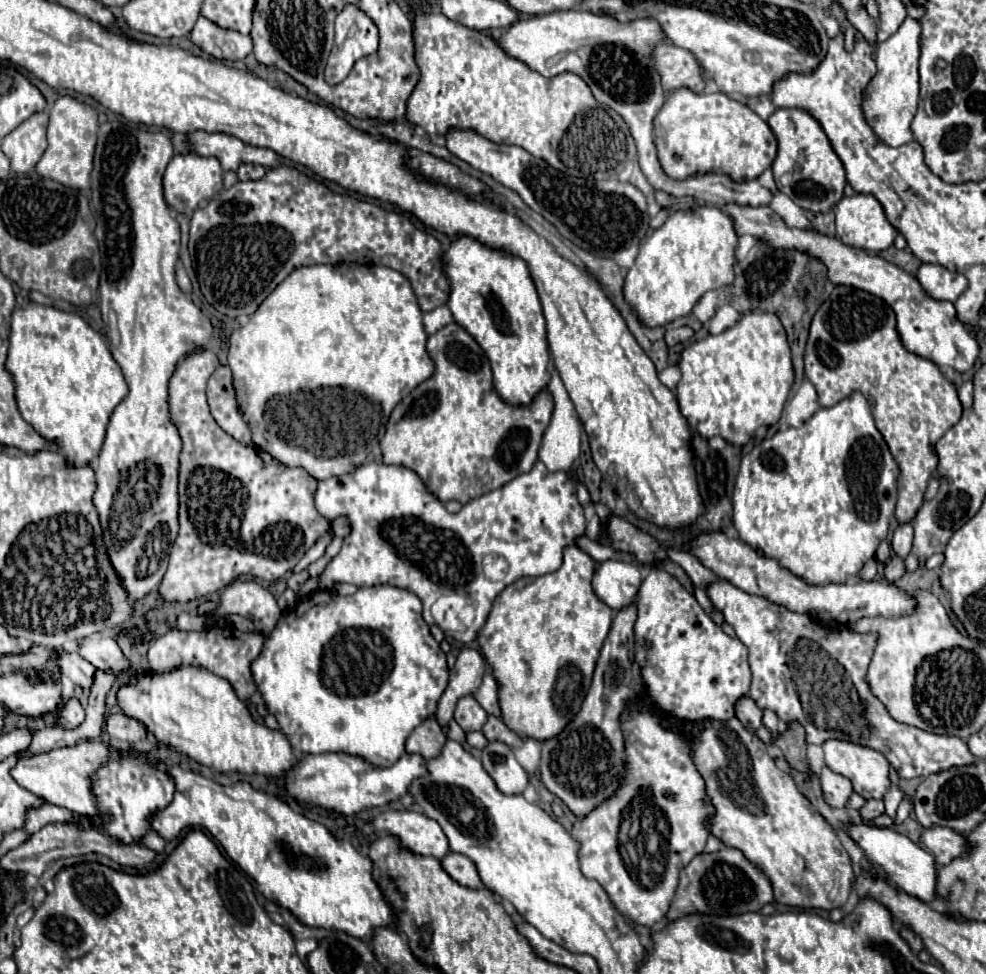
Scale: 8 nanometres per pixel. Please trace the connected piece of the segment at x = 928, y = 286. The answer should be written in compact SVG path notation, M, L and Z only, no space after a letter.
M923 263L917 271L917 279L933 299L945 299L955 303L957 297L967 289L967 279L961 273L951 273L949 269L941 265L929 265Z

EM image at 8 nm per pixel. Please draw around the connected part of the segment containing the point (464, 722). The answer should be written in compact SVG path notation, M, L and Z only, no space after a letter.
M467 695L467 697L459 699L459 703L457 703L455 721L463 727L465 733L481 731L481 727L487 721L487 713L485 713L485 709L471 695Z

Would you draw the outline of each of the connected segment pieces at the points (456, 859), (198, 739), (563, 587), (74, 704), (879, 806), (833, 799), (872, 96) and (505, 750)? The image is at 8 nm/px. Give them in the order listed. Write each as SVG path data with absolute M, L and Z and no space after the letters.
M449 853L441 861L441 865L457 883L461 883L465 887L471 887L471 889L481 889L483 887L481 879L479 879L479 873L477 873L477 867L469 857L459 855L459 853Z
M181 667L181 669L165 673L165 675L153 673L153 671L149 675L141 673L141 675L137 675L135 681L129 681L119 689L117 699L119 699L119 707L123 709L123 713L145 723L147 731L153 733L157 741L169 745L173 751L187 755L189 759L193 759L205 767L211 767L213 771L219 771L219 773L239 771L239 773L247 773L247 775L261 773L265 777L283 777L299 763L299 757L295 755L295 751L283 731L269 729L263 723L257 723L251 717L249 707L237 697L237 693L233 691L233 687L227 679L221 679L199 667Z
M575 545L565 547L563 565L555 573L541 577L521 577L507 585L493 601L493 609L481 629L477 641L481 653L493 669L493 677L499 683L499 705L503 721L509 729L523 737L539 741L555 737L579 711L581 701L591 685L591 675L599 649L609 633L613 609L605 605L593 591L591 579L595 573L595 559Z
M69 699L61 709L59 709L59 723L61 727L67 727L67 729L73 729L77 725L81 725L85 719L85 711L83 707L79 705L77 699Z
M869 799L861 809L859 809L859 813L861 813L861 817L863 817L863 821L869 821L869 819L875 819L875 817L879 817L881 813L883 813L883 801L879 799Z
M823 767L821 775L819 775L819 781L821 781L823 799L831 807L845 807L849 795L853 793L853 787L851 787L849 779L845 779L843 775L833 773L829 767Z
M909 15L889 39L877 49L877 75L863 95L863 111L869 125L881 141L891 147L905 145L913 139L911 121L919 104L919 51L921 51L921 21Z
M501 741L489 743L483 749L481 763L483 763L485 771L493 777L497 789L505 795L523 793L525 787L529 785L527 771L515 759L513 749Z

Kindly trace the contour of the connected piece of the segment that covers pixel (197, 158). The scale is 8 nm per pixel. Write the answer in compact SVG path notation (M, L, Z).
M195 151L177 153L171 157L165 175L163 175L163 189L165 189L165 201L179 213L191 213L197 205L203 201L209 201L219 193L223 187L223 169L217 157L203 157Z

